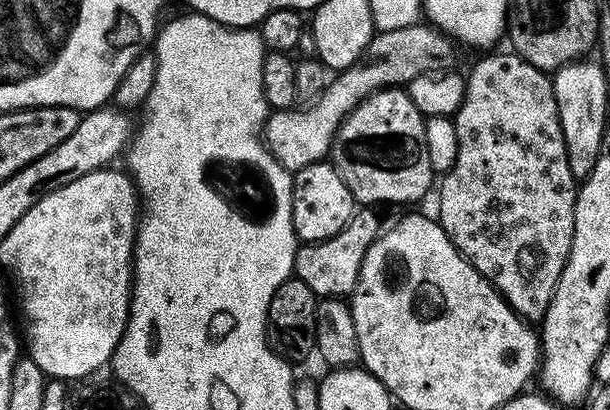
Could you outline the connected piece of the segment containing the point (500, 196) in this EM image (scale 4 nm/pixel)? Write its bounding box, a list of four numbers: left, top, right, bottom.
[437,52,579,324]

